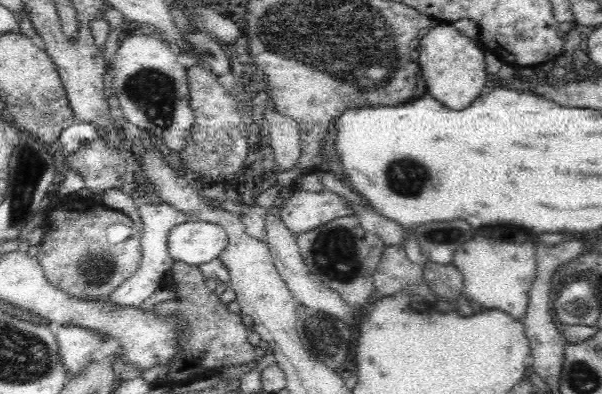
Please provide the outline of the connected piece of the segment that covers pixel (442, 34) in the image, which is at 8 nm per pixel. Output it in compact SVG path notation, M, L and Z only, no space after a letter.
M440 23L429 29L418 44L418 66L426 83L424 89L453 111L469 107L487 83L484 52L478 48L479 37L471 39L456 30L451 23Z

